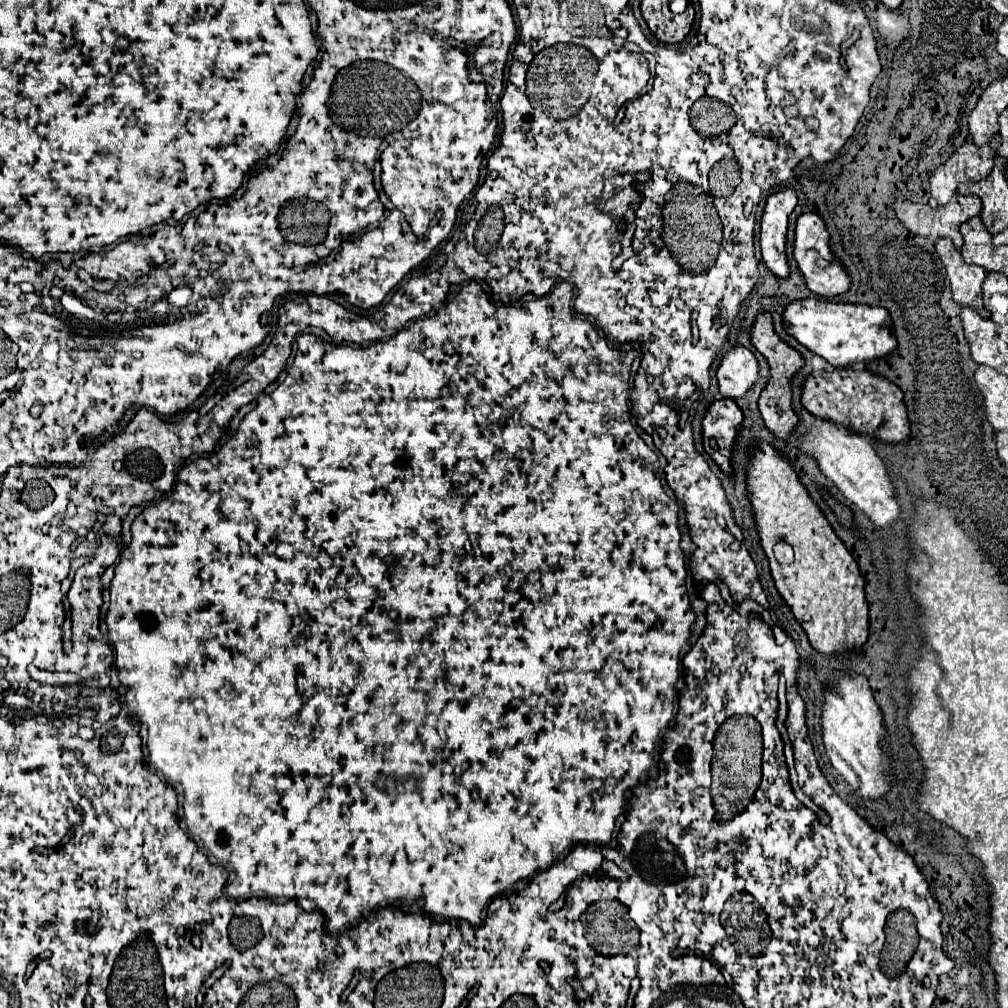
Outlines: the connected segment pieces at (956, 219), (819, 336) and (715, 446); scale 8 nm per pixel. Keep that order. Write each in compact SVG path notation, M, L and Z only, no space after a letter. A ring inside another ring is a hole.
M954 195L952 201L944 207L932 209L930 205L922 203L908 203L908 201L896 201L894 205L896 217L908 231L922 237L950 237L954 241L956 249L962 249L962 235L960 225L968 219L980 215L982 203L976 195Z
M808 297L788 303L782 317L788 335L792 335L800 345L820 355L834 367L846 367L852 361L880 359L896 349L896 337L892 335L892 329L880 327L892 323L884 307L844 305L844 303L830 303L830 301L820 301L816 297Z
M720 399L710 403L702 419L704 449L726 475L732 473L730 457L740 423L742 423L742 411L734 399Z

